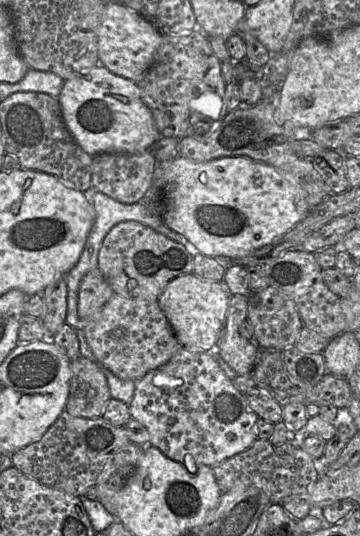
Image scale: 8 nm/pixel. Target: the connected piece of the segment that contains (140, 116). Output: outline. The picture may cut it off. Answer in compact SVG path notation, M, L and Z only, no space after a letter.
M101 64L83 75L65 80L58 100L70 133L82 150L90 156L101 153L141 153L150 150L161 137L150 109L142 100L139 85L112 73Z

